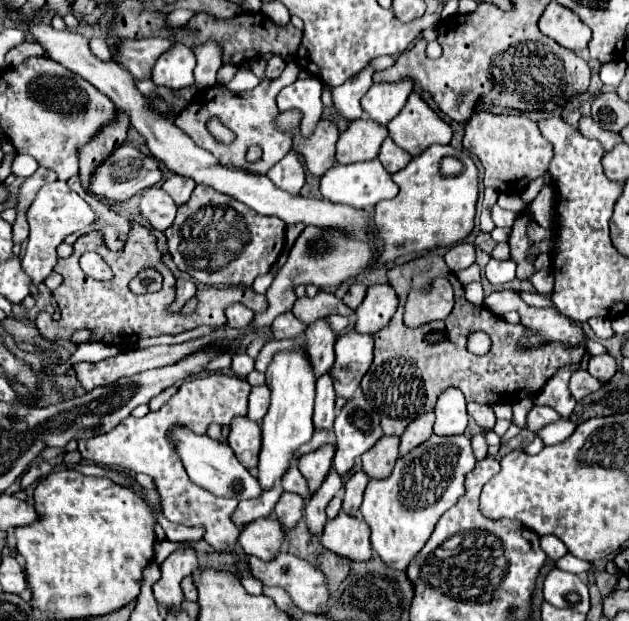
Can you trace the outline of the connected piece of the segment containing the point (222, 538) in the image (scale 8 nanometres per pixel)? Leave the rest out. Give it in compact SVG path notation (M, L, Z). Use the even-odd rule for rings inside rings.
M208 374L204 378L194 378L186 380L178 392L158 410L158 412L148 412L142 418L128 416L122 420L112 432L94 436L90 440L80 440L78 450L82 452L82 458L108 466L108 468L124 468L134 474L142 472L152 476L160 496L162 496L162 506L164 514L170 522L178 522L184 526L204 526L206 534L204 540L216 550L216 552L226 552L232 554L236 552L236 538L240 534L238 526L230 520L232 512L238 506L238 500L226 500L218 498L186 478L184 466L174 452L172 444L168 442L168 432L174 424L184 424L190 430L198 434L206 434L208 424L216 422L220 426L230 424L234 416L246 414L248 410L248 394L250 394L250 384L246 378L238 378L234 374Z

